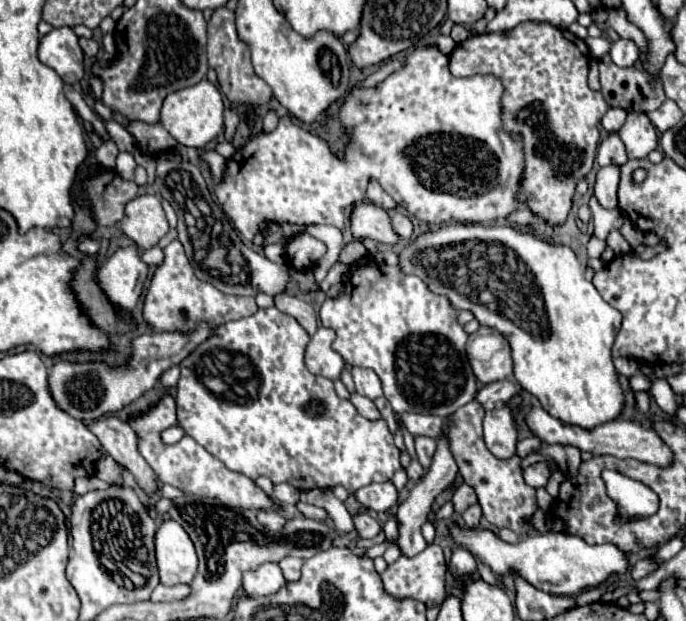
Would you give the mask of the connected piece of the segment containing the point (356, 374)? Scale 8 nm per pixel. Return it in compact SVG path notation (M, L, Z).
M351 367L351 375L353 375L355 389L357 389L359 395L363 395L367 399L377 399L377 397L383 395L381 381L379 381L375 371L363 369L363 367Z

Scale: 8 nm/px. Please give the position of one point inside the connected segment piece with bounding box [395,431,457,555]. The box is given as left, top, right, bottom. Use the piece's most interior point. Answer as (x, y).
(413, 511)

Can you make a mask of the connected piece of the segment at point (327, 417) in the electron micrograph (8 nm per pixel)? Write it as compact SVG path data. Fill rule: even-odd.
M277 307L259 309L251 317L229 321L229 323L217 327L215 333L209 339L205 339L201 345L197 345L197 349L183 359L181 377L179 377L177 393L175 393L179 425L185 429L187 435L191 435L199 445L203 445L213 457L217 457L227 469L243 473L249 479L257 479L259 475L265 475L275 485L277 483L291 483L299 491L307 491L307 489L313 489L313 487L333 489L335 485L343 485L349 493L353 493L353 491L357 491L357 489L361 489L361 487L365 487L365 485L369 485L373 481L391 481L393 473L397 469L401 469L401 463L399 463L399 449L393 443L393 435L387 429L387 423L383 419L379 419L379 423L371 423L369 419L365 419L363 415L357 413L357 409L353 407L351 401L337 397L331 379L325 379L321 375L309 373L305 363L303 363L303 353L305 353L307 343L309 343L307 331L297 323L295 317L291 317L287 313L281 313Z

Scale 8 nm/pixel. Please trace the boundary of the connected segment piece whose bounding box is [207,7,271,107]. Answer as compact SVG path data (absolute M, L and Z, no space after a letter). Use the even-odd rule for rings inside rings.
M225 7L215 9L213 15L211 15L207 33L209 33L209 41L207 41L209 67L213 67L217 71L219 87L227 95L227 99L231 101L231 105L237 107L239 103L243 103L243 105L263 105L263 103L269 103L271 101L271 89L253 71L249 49L239 39L237 29L235 29L235 13L229 11L229 9L225 9Z

